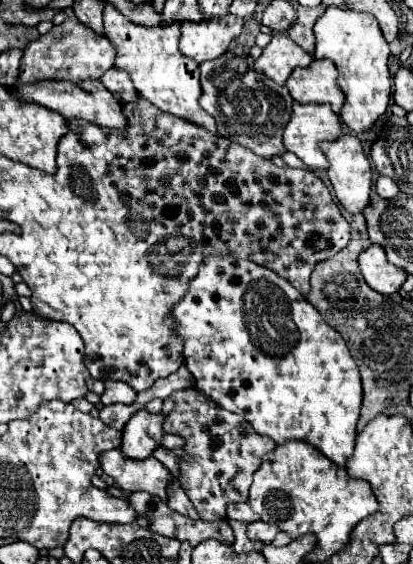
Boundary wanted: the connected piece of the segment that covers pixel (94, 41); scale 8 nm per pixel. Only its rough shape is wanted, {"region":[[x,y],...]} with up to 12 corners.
{"region":[[67,19],[31,41],[19,83],[101,79],[107,37]]}

